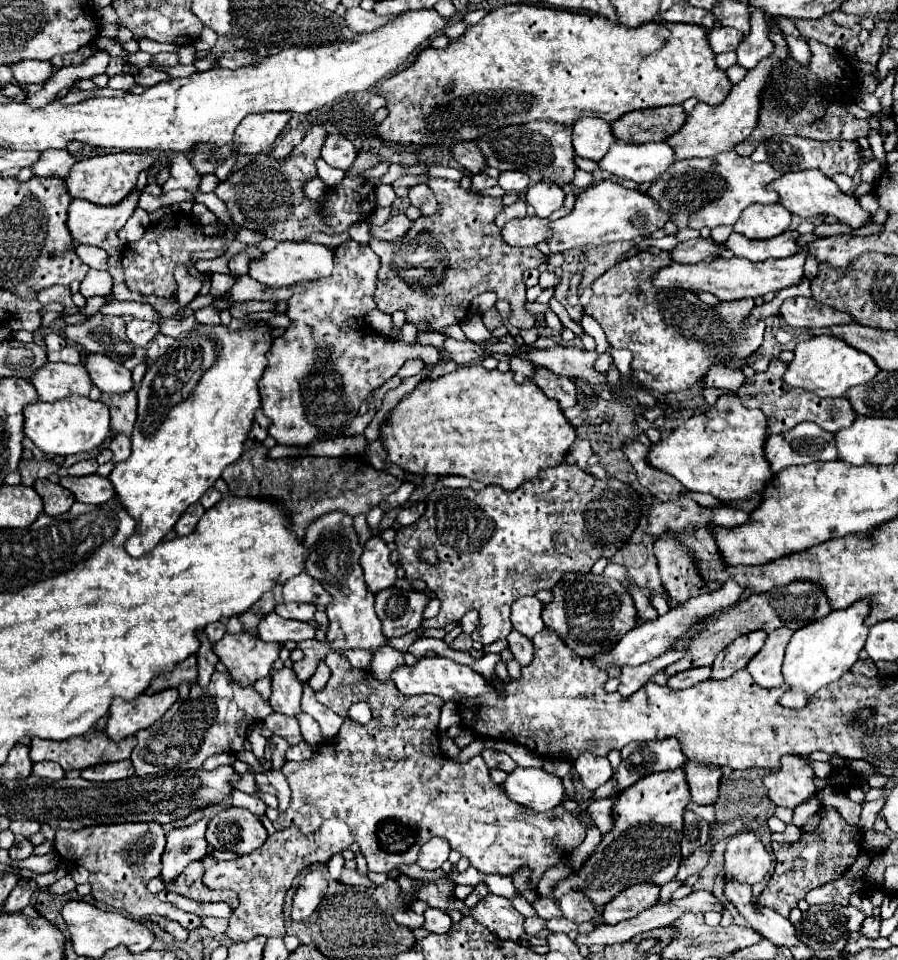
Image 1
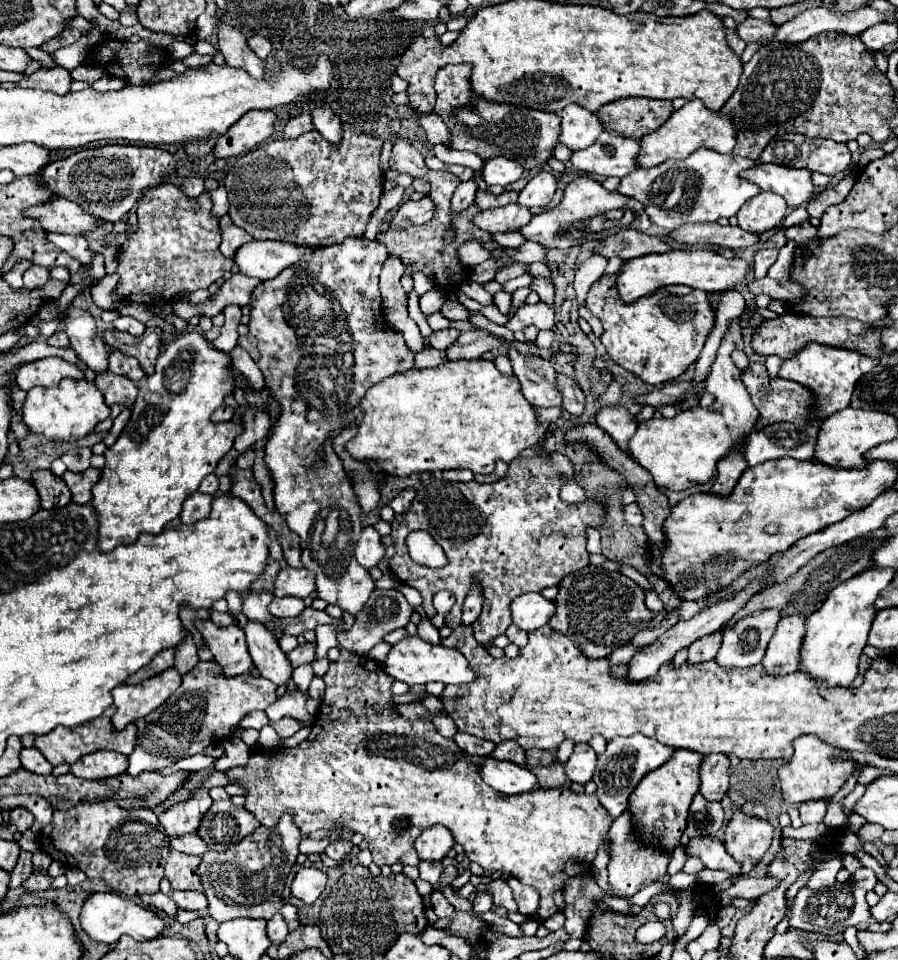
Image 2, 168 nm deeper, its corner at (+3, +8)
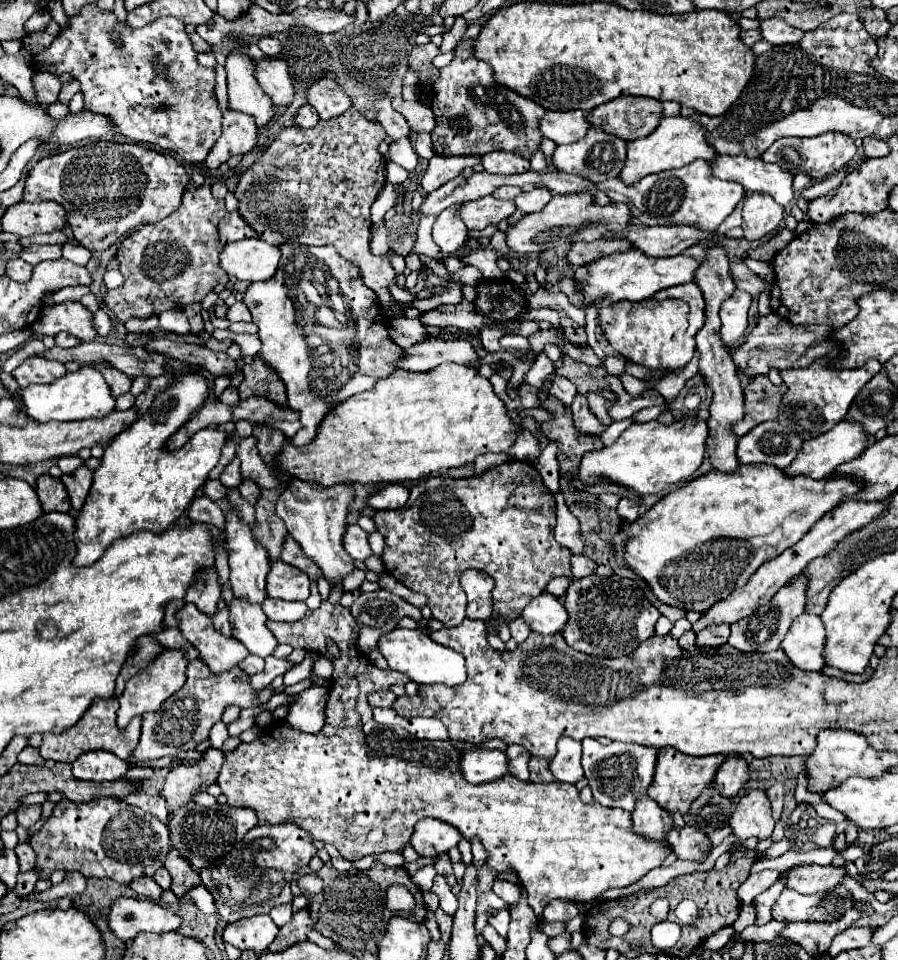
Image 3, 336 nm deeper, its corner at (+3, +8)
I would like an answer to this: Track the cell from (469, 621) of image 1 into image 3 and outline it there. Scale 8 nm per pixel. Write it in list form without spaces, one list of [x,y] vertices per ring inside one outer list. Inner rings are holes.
[[[468,569],[462,573],[460,583],[468,595],[468,609],[466,617],[468,619],[482,619],[488,621],[492,615],[492,589],[494,589],[494,579],[486,575],[484,571],[478,569]]]

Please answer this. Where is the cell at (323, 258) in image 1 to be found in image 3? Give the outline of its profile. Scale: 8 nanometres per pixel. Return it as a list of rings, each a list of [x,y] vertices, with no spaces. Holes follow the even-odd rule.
[[[258,237],[228,243],[220,255],[222,269],[240,281],[272,279],[280,261],[280,247]]]

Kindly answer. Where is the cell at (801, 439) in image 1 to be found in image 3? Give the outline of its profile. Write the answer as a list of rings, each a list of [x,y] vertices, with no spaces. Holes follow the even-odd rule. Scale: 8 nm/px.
[[[766,421],[738,441],[740,463],[768,463],[786,469],[800,453],[804,441],[776,421]]]

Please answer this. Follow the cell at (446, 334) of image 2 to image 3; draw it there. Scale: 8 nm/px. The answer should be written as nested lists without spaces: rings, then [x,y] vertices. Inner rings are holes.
[[[402,317],[398,319],[398,323],[388,323],[388,327],[390,327],[390,339],[394,339],[394,343],[398,343],[402,349],[410,349],[430,337],[426,327],[418,319]]]

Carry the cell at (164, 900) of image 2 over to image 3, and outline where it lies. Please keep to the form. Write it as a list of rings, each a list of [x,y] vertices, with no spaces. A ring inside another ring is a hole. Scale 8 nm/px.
[[[136,879],[130,887],[144,899],[150,899],[156,903],[162,901],[162,887],[154,879]]]

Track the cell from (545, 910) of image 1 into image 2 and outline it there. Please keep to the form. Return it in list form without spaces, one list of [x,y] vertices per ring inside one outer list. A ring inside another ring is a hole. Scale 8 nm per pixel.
[[[508,877],[506,883],[514,893],[514,901],[518,903],[518,911],[522,915],[534,915],[538,909],[538,893],[532,887],[522,885],[516,877]]]

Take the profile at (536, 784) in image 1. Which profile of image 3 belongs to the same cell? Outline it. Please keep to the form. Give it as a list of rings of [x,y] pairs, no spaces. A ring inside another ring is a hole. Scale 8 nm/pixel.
[[[464,751],[462,755],[462,775],[466,781],[478,785],[478,783],[490,783],[502,777],[508,777],[508,759],[502,751]]]

